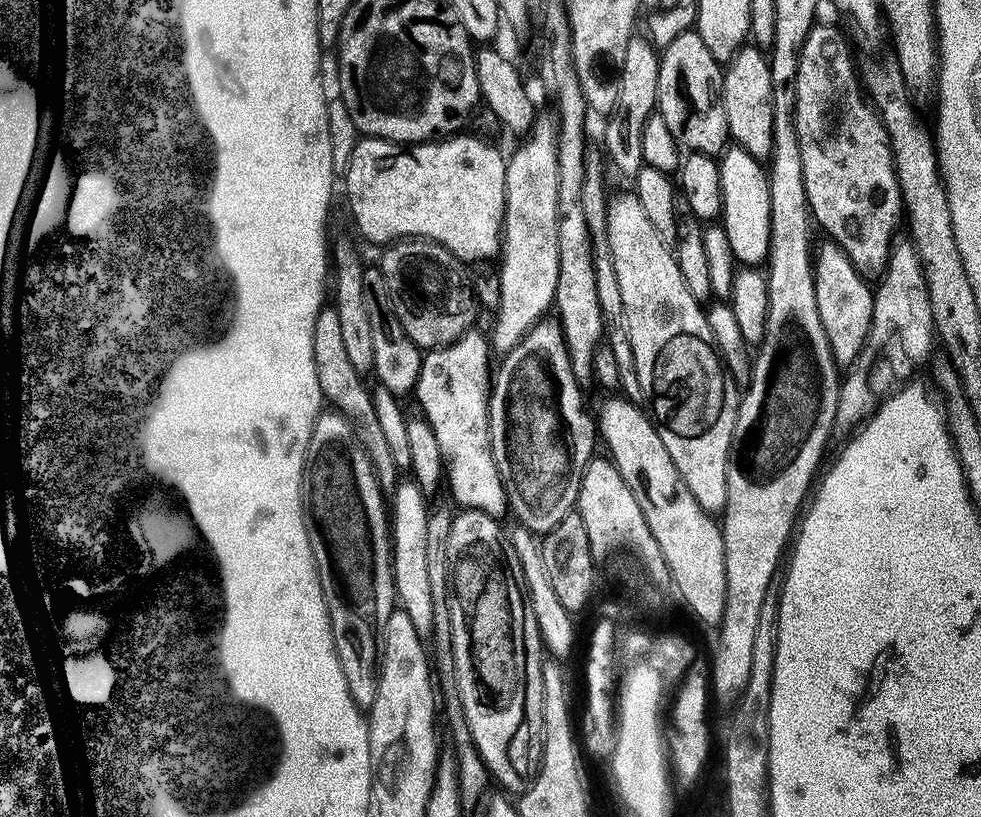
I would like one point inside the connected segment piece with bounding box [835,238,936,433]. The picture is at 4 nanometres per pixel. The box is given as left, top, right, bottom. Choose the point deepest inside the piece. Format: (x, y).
(900, 340)

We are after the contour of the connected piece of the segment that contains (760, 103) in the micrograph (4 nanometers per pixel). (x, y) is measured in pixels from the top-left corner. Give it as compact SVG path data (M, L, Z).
M745 46L737 52L735 58L727 61L722 82L722 106L726 106L728 135L739 147L746 149L754 159L764 162L771 157L774 142L774 86L770 78L769 57L764 56L759 47Z

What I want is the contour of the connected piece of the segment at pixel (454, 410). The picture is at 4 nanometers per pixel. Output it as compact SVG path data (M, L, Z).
M469 330L452 344L446 344L443 348L434 348L425 351L420 366L418 391L424 406L426 418L434 430L440 448L448 461L447 479L452 482L452 492L460 503L461 509L483 509L484 488L501 487L500 474L496 470L497 453L494 454L492 434L490 431L490 372L488 367L494 358L490 340L477 330Z

